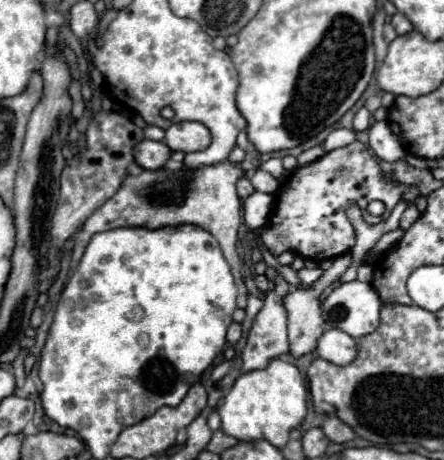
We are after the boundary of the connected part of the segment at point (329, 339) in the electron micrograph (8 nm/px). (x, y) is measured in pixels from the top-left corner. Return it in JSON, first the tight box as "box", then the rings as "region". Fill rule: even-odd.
{"box":[315,329,357,365],"region":[[[327,329],[315,347],[317,355],[335,365],[347,365],[357,355],[357,341],[341,329]]]}

